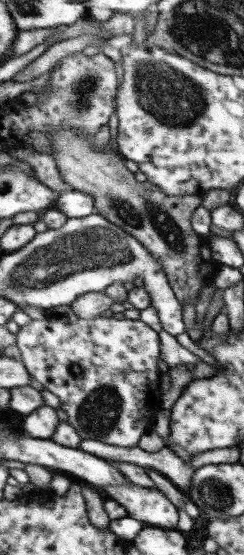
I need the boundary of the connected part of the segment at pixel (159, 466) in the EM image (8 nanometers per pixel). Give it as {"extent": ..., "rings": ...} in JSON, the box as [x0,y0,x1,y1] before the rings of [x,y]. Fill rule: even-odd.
{"extent":[78,439,194,495],"rings":[[[84,439],[78,443],[78,450],[94,455],[104,461],[126,461],[138,467],[152,469],[168,479],[180,492],[186,495],[194,469],[184,463],[172,450],[163,446],[160,450],[151,453],[142,451],[138,447],[124,448],[110,446],[95,439]]]}

